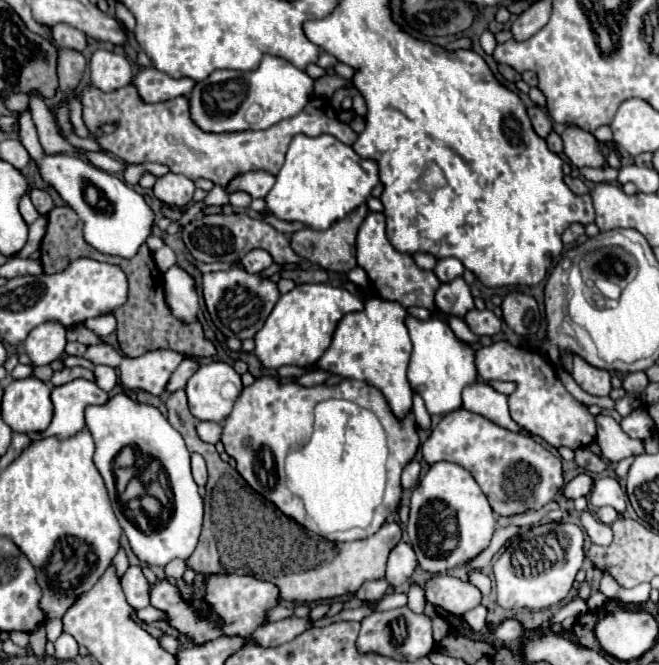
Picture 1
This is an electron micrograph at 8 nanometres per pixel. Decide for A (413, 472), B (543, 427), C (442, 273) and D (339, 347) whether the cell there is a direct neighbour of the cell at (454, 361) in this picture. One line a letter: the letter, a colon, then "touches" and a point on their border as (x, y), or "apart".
A: apart
B: touches (475, 365)
C: apart
D: touches (411, 353)

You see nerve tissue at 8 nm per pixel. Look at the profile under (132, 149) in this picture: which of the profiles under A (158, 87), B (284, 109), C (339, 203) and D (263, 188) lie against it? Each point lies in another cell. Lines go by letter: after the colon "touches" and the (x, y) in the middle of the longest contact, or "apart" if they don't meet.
A: touches (155, 102)
B: touches (243, 130)
C: touches (310, 136)
D: touches (250, 171)

